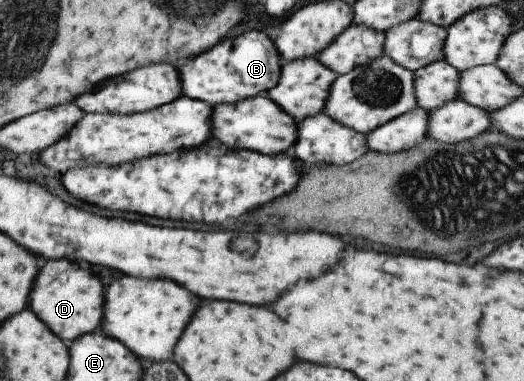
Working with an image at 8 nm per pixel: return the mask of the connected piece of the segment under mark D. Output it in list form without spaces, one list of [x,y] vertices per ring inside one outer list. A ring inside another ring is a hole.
[[[46,261],[30,293],[30,309],[64,341],[74,341],[102,325],[102,281],[74,261]]]

